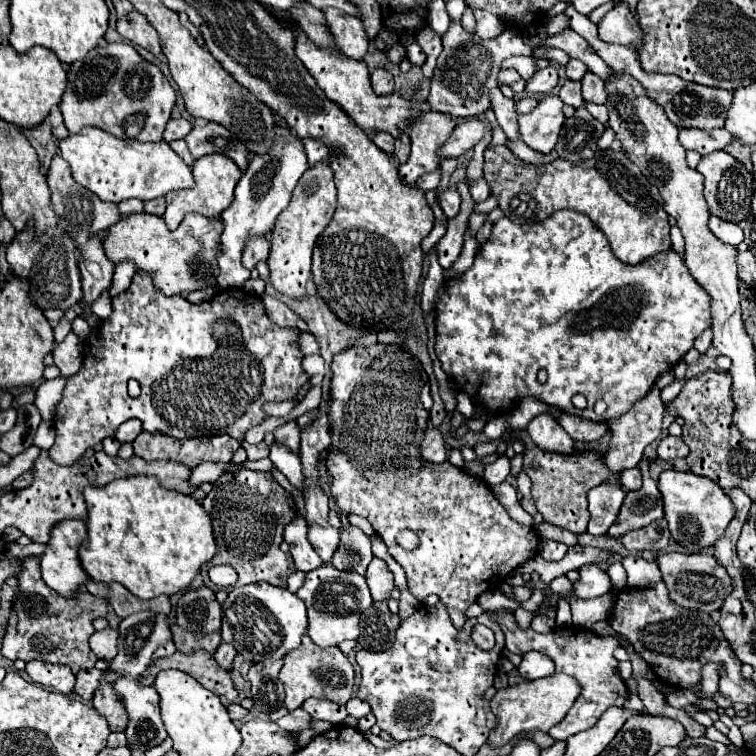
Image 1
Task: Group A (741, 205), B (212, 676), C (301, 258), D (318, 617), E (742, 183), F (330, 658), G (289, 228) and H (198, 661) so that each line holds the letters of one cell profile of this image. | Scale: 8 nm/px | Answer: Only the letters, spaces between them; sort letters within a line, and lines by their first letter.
A E
B H
C G
D
F

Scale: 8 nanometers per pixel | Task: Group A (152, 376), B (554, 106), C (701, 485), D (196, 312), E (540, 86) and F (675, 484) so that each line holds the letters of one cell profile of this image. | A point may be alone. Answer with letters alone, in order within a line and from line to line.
A D
B
C F
E

